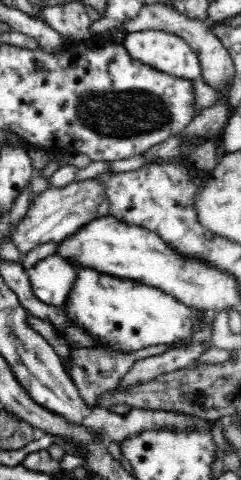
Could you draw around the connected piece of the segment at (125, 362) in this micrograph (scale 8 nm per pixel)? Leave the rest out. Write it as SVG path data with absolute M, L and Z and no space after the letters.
M156 344L156 346L148 346L148 348L142 348L142 350L136 352L122 353L108 348L108 346L74 346L70 347L70 354L68 354L66 360L62 360L62 364L64 364L64 369L66 369L67 374L74 382L82 399L84 399L84 403L90 409L94 409L97 399L104 392L118 388L120 382L124 380L137 360L162 354L175 347L174 344Z

